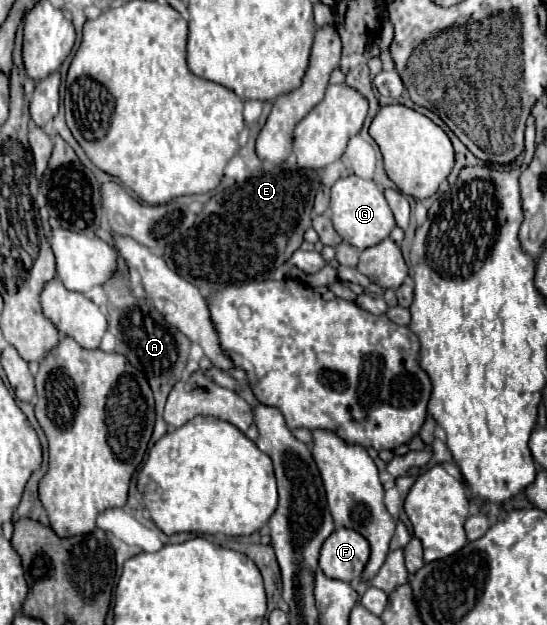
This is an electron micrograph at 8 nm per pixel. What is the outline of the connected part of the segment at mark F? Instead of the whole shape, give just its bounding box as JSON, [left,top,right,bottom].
[319,528,369,582]

